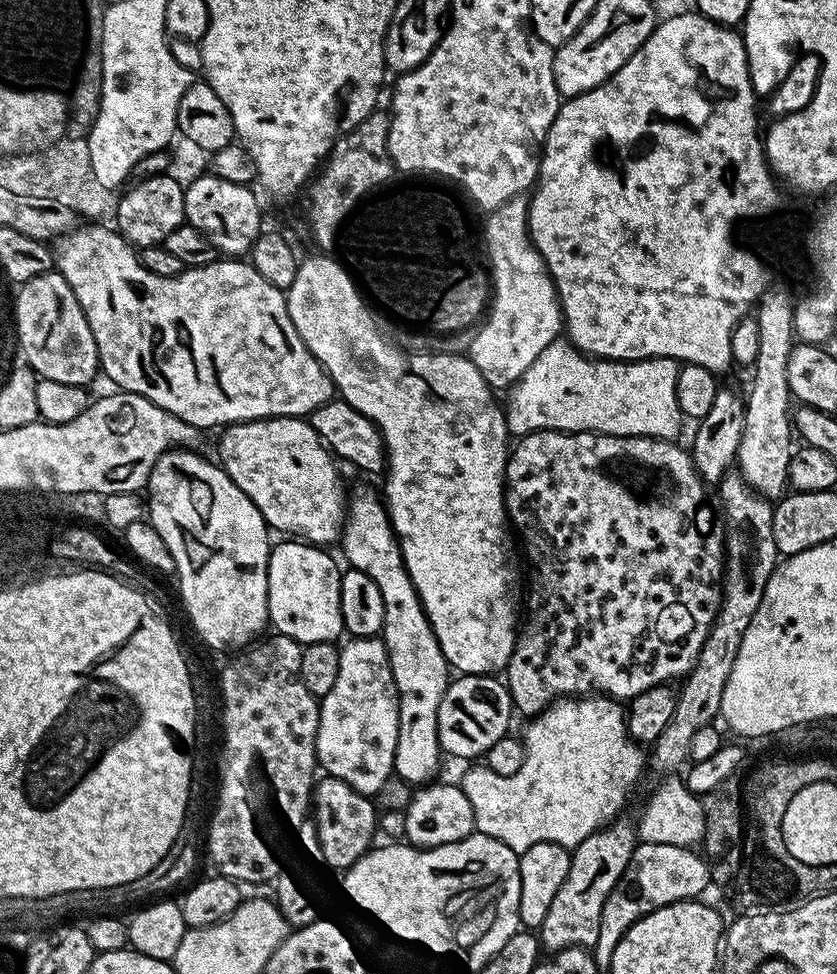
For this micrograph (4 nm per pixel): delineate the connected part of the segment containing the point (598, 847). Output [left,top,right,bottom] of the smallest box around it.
[538,822,638,953]

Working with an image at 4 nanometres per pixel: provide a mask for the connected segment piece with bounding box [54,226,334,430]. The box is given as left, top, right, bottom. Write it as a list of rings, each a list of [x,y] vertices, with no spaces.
[[[106,226],[92,227],[96,228],[77,227],[67,236],[57,239],[54,244],[54,264],[66,278],[70,290],[74,290],[74,298],[78,298],[90,322],[90,330],[98,346],[103,375],[108,375],[116,383],[113,385],[117,389],[142,394],[162,410],[182,418],[187,424],[193,424],[195,428],[201,430],[216,427],[219,429],[221,426],[238,424],[242,420],[268,420],[272,416],[308,418],[314,410],[334,399],[334,385],[328,377],[328,371],[316,361],[314,354],[310,354],[306,342],[302,342],[298,330],[294,330],[294,322],[290,322],[290,310],[285,293],[270,286],[270,282],[266,282],[266,278],[262,278],[262,274],[258,274],[258,270],[254,270],[251,263],[240,258],[217,258],[210,264],[189,267],[176,276],[159,276],[146,270],[146,266],[140,263],[137,249],[129,244],[119,231],[111,227],[102,228]]]

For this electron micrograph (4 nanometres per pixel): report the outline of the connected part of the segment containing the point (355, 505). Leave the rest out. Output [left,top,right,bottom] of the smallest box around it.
[342,495,450,786]

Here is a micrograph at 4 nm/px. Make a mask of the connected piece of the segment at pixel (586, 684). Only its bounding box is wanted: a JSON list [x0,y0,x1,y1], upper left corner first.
[504,431,725,718]

